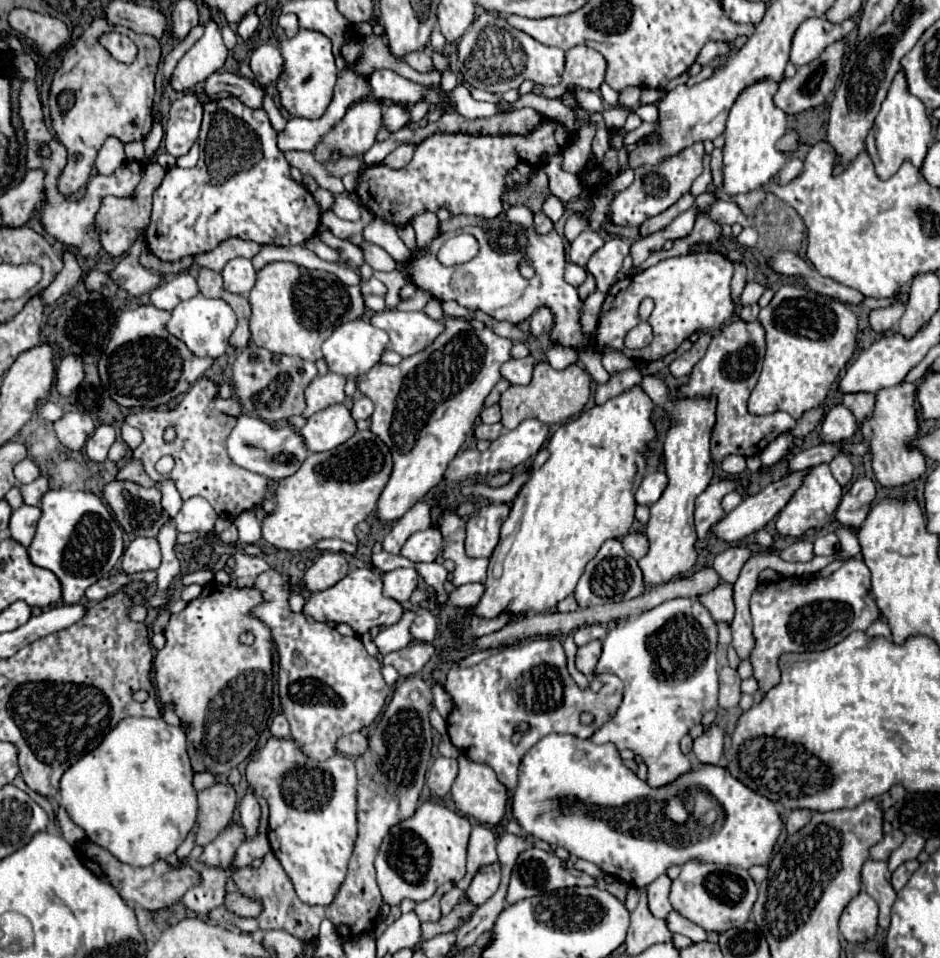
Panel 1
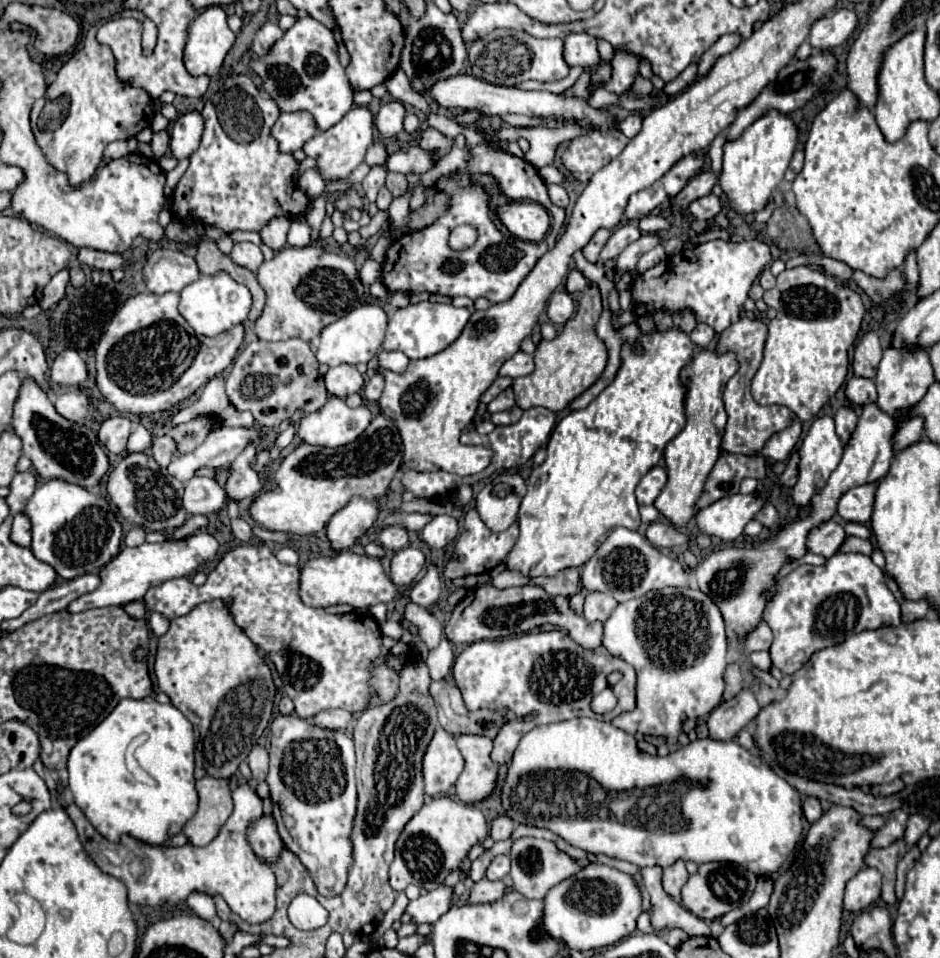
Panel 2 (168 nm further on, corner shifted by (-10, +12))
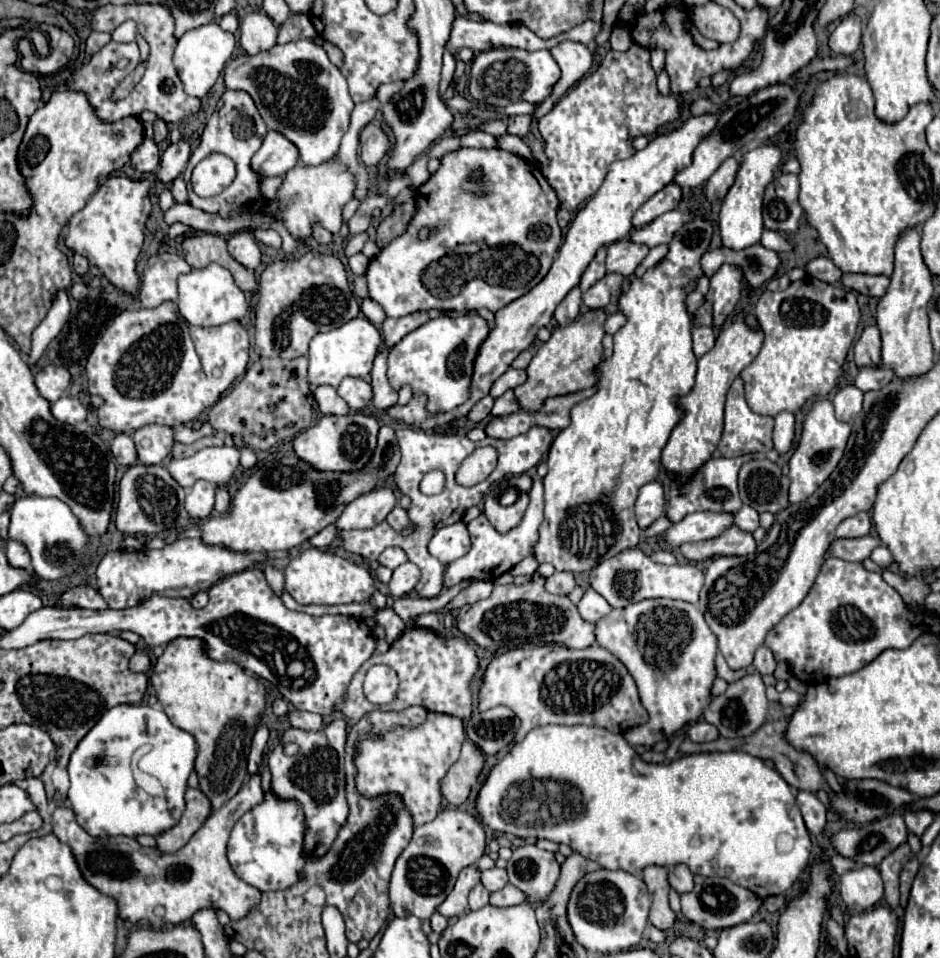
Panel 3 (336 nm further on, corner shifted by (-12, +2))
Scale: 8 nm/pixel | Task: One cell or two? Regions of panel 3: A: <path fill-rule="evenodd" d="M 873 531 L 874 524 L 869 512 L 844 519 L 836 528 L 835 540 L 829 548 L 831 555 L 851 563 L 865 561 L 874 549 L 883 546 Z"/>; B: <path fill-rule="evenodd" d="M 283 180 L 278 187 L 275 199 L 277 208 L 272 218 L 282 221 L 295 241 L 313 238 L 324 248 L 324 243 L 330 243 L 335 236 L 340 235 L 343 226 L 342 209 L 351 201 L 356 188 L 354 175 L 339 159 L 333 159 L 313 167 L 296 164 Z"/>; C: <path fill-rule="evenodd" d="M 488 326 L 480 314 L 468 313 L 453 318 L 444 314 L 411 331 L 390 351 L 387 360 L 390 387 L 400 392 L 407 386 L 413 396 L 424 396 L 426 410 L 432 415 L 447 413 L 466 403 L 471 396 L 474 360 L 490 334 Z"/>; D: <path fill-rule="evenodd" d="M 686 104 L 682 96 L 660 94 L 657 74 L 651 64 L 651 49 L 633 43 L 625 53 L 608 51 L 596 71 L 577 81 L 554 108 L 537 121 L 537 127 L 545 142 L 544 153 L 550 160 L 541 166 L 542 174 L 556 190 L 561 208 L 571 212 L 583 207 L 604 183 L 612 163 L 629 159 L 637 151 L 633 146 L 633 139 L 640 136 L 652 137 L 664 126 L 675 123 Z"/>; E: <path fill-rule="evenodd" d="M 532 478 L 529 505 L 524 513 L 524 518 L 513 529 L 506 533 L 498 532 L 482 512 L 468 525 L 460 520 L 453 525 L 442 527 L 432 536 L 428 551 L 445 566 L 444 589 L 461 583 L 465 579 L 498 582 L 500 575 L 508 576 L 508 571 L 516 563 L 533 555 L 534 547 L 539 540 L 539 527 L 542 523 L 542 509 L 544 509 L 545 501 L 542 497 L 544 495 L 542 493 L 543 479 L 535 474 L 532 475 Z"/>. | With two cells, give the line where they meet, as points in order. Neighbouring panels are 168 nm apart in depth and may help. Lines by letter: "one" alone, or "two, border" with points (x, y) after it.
A: two, border (872, 533), (853, 538), (835, 538)
B: two, border (335, 235), (316, 223), (312, 227), (312, 237)
C: one
D: one
E: two, border (467, 525), (470, 548), (462, 556), (445, 566)

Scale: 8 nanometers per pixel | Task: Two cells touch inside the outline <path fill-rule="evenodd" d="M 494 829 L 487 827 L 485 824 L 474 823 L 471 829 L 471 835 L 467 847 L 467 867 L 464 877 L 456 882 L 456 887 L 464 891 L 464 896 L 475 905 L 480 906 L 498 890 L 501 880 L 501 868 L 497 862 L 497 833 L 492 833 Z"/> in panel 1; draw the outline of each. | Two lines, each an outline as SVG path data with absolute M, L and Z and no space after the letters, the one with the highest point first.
M474 823L467 847L467 867L464 877L456 882L456 887L462 891L468 890L472 878L481 868L497 862L497 833L485 824Z
M498 862L492 863L492 865L486 865L481 868L479 873L476 873L475 877L472 878L468 890L465 891L464 896L470 901L474 902L475 905L480 906L498 890L501 880L501 868Z

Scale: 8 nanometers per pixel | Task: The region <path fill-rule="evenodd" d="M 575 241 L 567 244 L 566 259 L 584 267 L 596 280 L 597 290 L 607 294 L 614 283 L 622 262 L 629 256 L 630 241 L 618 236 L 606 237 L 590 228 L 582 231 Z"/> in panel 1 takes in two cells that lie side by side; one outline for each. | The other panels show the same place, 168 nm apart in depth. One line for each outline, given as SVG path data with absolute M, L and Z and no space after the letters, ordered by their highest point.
M587 228L575 239L575 241L567 244L566 259L585 268L590 257L604 246L605 237Z
M606 235L604 246L590 257L585 267L585 271L596 280L597 290L607 294L616 283L616 273L629 256L630 246L630 241L625 238Z

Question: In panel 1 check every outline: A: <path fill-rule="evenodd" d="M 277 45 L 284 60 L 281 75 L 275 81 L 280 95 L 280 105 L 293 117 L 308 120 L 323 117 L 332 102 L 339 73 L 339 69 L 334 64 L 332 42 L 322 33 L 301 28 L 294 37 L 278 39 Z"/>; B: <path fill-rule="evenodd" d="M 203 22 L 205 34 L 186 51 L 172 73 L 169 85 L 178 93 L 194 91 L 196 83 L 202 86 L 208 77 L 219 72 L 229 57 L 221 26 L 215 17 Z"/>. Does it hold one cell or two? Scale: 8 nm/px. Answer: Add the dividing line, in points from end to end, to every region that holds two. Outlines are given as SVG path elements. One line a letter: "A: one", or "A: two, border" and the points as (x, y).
A: one
B: one

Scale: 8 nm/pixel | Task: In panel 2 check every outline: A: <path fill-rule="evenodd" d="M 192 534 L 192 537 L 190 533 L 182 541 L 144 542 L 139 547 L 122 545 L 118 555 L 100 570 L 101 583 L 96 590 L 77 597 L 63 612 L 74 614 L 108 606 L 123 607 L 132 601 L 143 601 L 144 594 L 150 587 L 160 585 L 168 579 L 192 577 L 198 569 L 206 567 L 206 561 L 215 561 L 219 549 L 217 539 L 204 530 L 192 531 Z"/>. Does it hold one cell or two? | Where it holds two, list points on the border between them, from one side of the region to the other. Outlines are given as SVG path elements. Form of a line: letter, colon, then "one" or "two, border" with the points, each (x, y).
A: one

